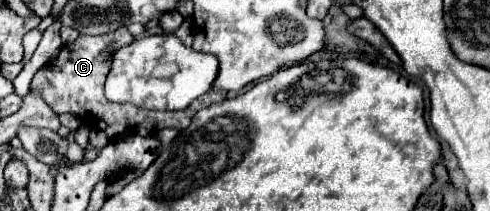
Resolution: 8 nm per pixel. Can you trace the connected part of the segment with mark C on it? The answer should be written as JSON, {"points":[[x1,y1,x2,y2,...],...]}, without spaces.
{"points":[[120,27,114,33,106,33,106,35,80,35,76,41,64,45,58,53,56,59,48,61,32,79,32,89,40,93,40,97,54,109,60,113,74,113,82,119,88,119,88,125,94,125,96,129,102,129,107,133,110,141,122,137,124,133,150,123,150,129,160,131,164,127,178,127,184,129,186,125,190,125,192,117,212,105,212,103,220,103,226,99,226,91,208,91,206,95,202,95,202,99,196,99,190,107,186,107,186,111,178,111,178,113,170,113,170,111,142,111,138,107,134,107,132,103,108,103,108,99,104,97,104,81,106,75,110,73,110,63,112,63,112,53,118,47,126,47,134,41,134,37,130,35,128,27]]}

